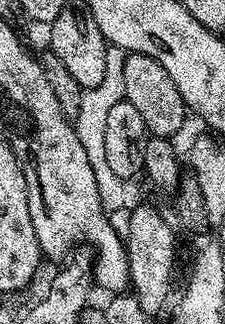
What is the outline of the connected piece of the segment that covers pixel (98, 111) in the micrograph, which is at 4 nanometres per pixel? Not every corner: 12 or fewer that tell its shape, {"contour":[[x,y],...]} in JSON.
{"contour":[[108,47],[105,76],[83,90],[73,120],[99,200],[115,214],[126,181],[105,155],[109,109],[124,101],[122,48]]}

